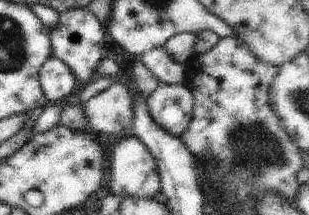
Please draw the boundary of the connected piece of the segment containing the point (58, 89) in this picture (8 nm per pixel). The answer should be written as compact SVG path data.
M48 58L39 70L40 84L49 103L65 101L71 98L78 85L72 70L59 58Z

